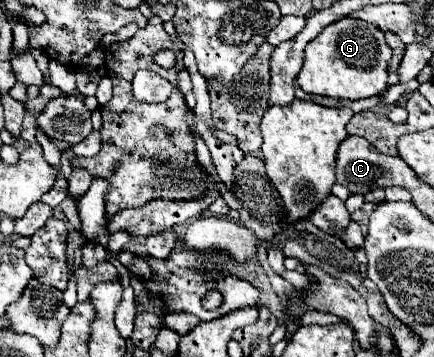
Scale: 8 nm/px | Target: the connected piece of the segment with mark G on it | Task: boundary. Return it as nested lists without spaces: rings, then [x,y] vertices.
[[[342,18],[336,24],[328,24],[304,50],[304,66],[298,74],[298,84],[304,92],[360,100],[380,96],[388,86],[388,66],[392,50],[386,44],[384,32],[376,24],[368,24],[356,18]]]

